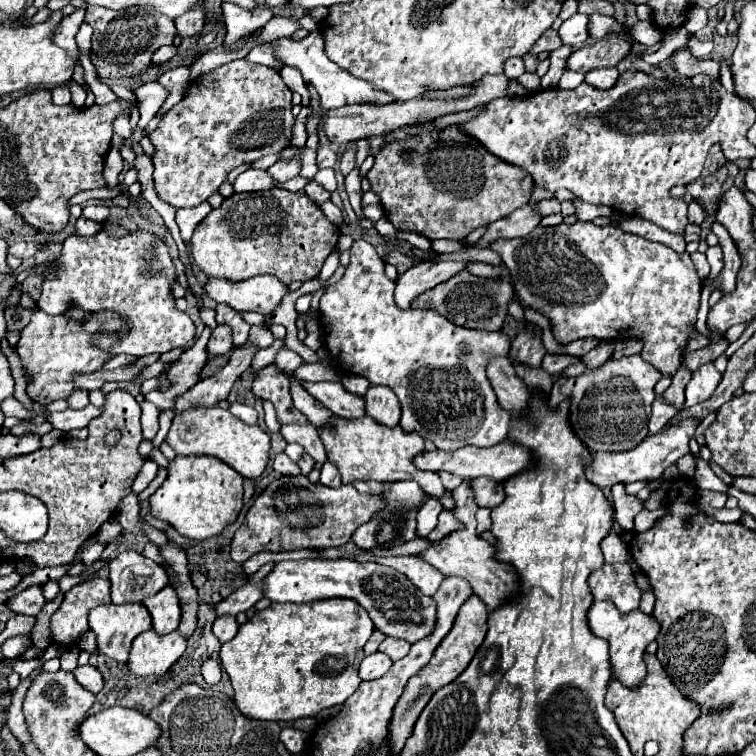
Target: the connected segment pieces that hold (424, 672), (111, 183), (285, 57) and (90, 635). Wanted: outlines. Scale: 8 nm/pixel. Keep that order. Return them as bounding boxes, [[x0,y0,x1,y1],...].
[[390,594,488,754],[104,146,124,188],[220,28,394,110],[77,630,97,654]]

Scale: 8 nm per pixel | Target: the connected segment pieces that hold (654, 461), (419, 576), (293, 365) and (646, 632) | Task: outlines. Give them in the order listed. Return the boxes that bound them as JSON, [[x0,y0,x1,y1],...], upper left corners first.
[[586,418,698,488],[354,554,444,596],[275,346,305,373],[588,602,660,688]]

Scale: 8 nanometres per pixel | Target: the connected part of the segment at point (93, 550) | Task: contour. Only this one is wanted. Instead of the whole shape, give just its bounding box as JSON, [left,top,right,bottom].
[82,542,104,564]

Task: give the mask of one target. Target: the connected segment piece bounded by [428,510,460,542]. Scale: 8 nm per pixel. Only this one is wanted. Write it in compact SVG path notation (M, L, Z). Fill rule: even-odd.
M442 510L438 516L438 526L428 534L428 540L432 540L432 542L440 540L458 528L460 528L460 522L454 518L454 514L450 510Z

